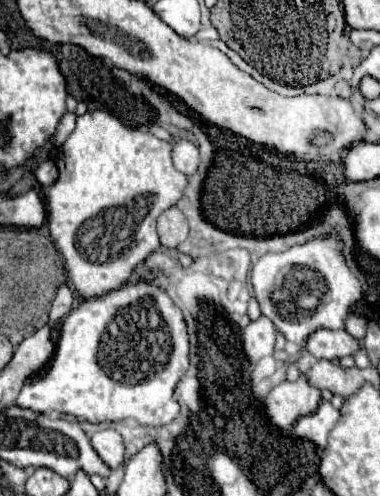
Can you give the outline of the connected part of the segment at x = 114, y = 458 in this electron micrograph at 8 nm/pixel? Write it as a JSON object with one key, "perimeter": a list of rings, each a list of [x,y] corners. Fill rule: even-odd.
{"perimeter":[[[104,429],[104,431],[94,433],[90,437],[90,443],[94,451],[98,453],[98,457],[110,469],[116,469],[124,463],[124,443],[122,443],[122,437],[114,429]]]}

